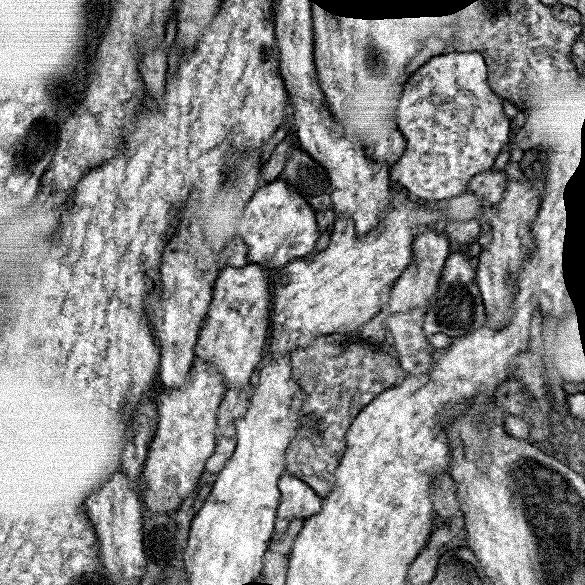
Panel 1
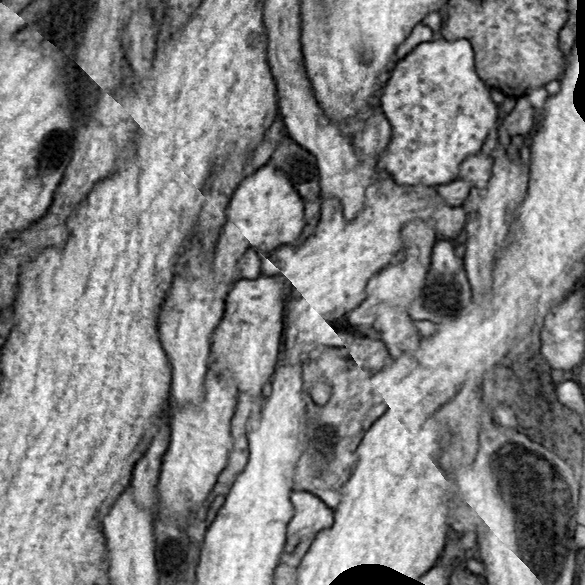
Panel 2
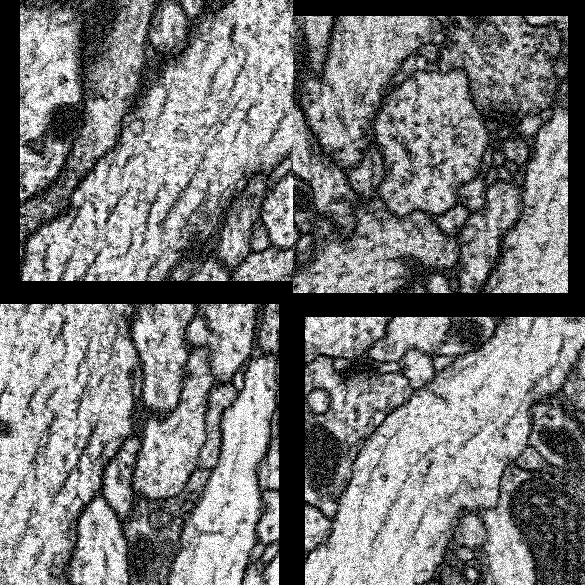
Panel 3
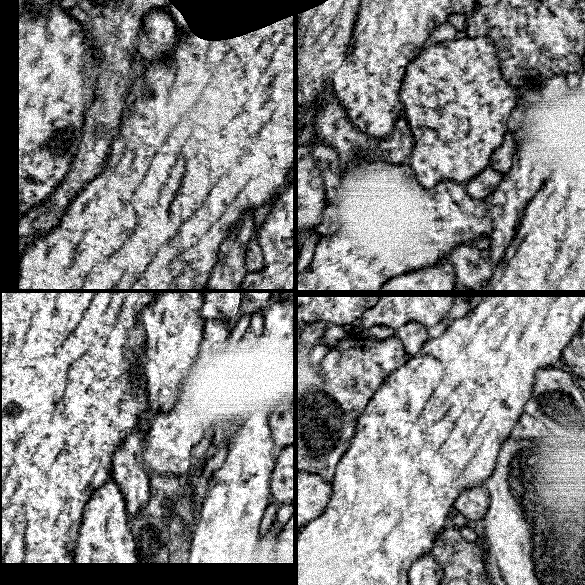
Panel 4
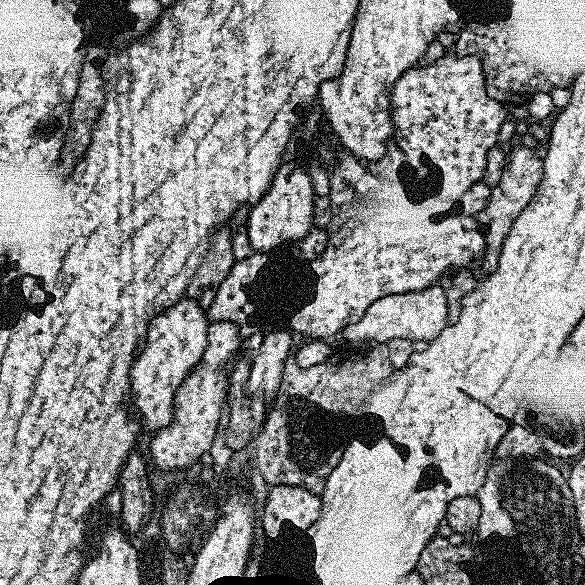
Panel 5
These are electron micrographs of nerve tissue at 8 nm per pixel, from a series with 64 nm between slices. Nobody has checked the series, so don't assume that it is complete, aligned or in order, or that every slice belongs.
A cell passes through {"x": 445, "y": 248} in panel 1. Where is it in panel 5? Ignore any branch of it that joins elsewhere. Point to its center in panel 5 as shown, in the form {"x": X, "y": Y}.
{"x": 422, "y": 316}

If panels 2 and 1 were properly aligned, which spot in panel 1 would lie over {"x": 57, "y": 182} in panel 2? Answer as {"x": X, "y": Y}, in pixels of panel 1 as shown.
{"x": 44, "y": 169}

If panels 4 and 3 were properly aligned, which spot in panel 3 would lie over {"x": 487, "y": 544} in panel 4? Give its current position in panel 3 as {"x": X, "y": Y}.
{"x": 488, "y": 579}

